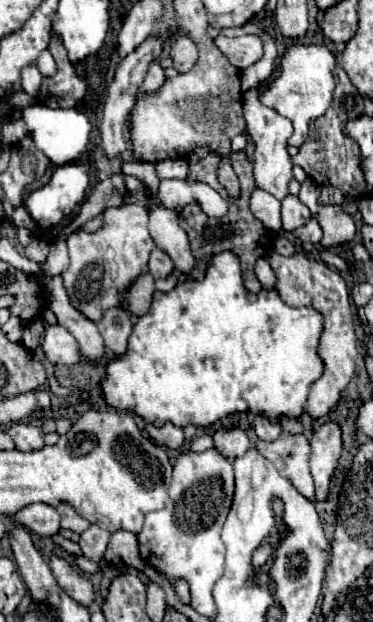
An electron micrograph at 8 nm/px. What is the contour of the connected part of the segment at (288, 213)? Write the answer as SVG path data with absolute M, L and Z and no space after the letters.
M288 194L282 200L282 228L292 232L298 226L306 224L310 220L310 210L298 200L298 196Z

